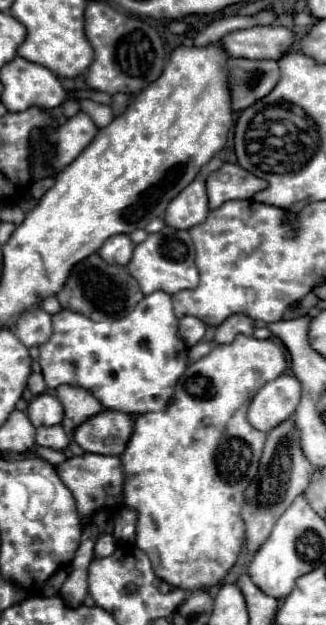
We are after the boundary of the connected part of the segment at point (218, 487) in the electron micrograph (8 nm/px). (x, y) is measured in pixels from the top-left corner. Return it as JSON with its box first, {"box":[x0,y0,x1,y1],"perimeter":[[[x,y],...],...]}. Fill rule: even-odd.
{"box":[121,335,285,591],"perimeter":[[[237,335],[233,343],[215,345],[209,355],[185,369],[165,411],[135,417],[133,437],[121,455],[127,473],[123,501],[137,509],[135,545],[149,555],[155,575],[165,583],[185,591],[213,587],[219,585],[225,573],[235,565],[245,537],[245,523],[241,519],[243,493],[257,475],[267,437],[263,431],[249,425],[247,409],[255,393],[265,383],[277,379],[285,371],[285,365],[285,351],[279,343]]]}

